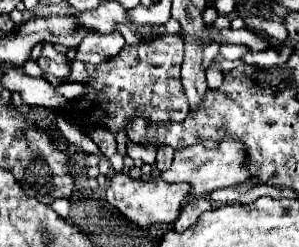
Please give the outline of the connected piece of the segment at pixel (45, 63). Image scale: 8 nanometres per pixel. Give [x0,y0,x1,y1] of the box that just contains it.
[38,44,72,82]

